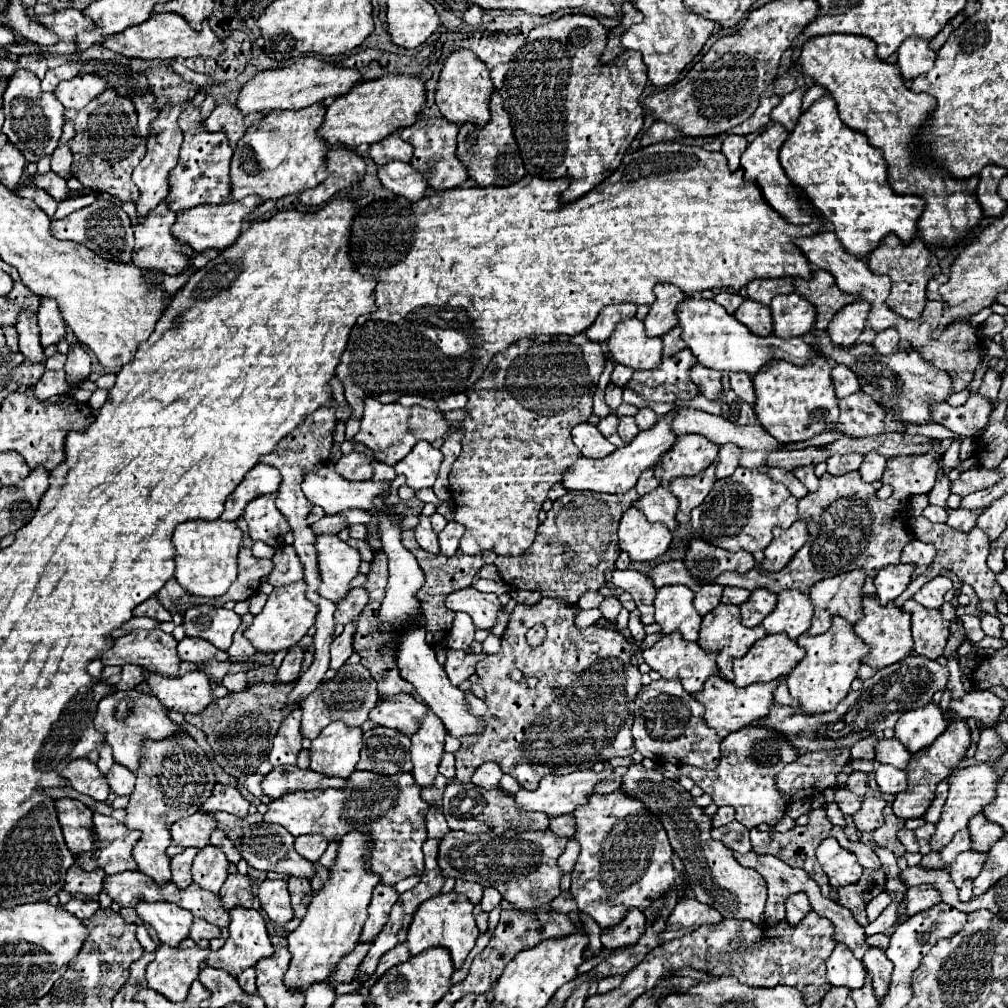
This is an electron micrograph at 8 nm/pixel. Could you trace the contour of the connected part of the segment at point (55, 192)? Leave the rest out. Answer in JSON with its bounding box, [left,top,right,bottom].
[30,171,70,203]

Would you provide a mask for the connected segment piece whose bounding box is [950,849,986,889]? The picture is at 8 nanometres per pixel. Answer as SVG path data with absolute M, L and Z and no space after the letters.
M972 849L958 855L956 861L950 867L950 875L952 875L954 885L960 889L966 879L976 879L978 873L982 871L984 861L986 861L986 855L978 853L978 851L972 851Z

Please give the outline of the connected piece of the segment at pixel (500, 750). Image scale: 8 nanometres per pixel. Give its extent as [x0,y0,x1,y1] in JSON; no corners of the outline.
[454,597,642,791]

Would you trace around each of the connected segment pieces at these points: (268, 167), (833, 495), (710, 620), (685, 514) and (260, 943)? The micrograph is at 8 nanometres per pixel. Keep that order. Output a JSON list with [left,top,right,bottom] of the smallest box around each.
[[232,105,328,201],[716,471,914,593],[698,603,766,659],[668,463,716,523],[208,907,274,977]]

